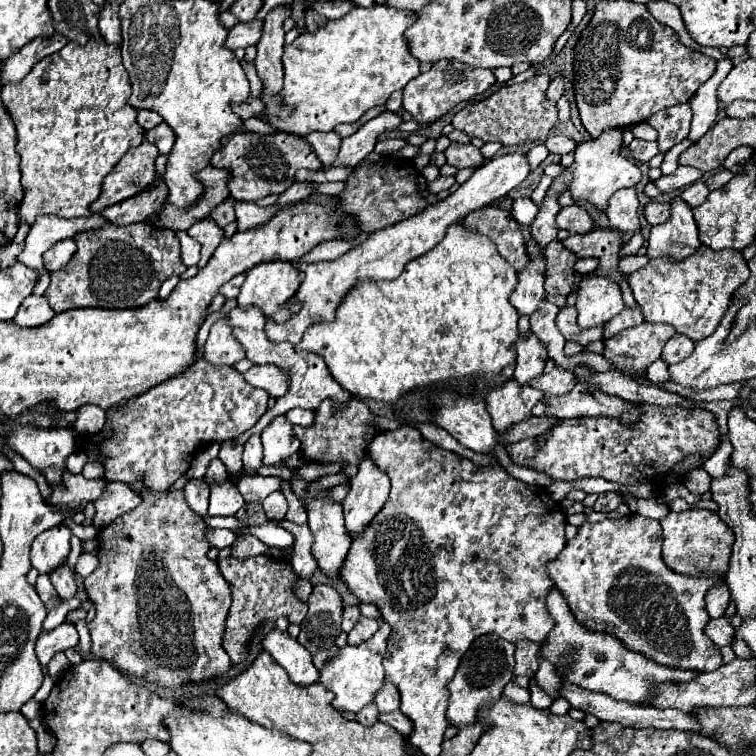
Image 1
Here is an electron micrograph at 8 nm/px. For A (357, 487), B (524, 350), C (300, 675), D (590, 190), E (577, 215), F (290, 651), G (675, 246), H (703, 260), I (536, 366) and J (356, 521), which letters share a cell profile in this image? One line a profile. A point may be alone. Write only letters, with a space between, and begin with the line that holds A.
A J
B I
C F
D
E
G
H

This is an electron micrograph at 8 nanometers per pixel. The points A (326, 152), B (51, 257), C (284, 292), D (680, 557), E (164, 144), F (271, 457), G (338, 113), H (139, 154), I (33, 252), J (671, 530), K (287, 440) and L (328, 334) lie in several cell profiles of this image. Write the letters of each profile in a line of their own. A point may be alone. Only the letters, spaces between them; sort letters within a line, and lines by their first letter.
A
B
C
D J
E
F K
G
H
I
L

